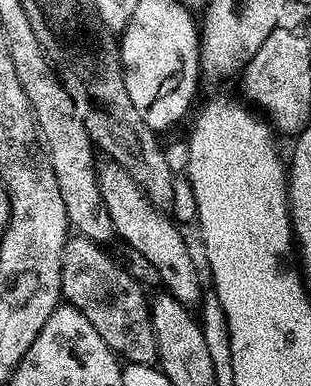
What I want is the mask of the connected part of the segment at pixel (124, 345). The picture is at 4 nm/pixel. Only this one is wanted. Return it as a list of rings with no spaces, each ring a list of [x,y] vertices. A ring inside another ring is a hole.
[[[82,236],[68,237],[63,249],[61,260],[61,284],[63,285],[63,298],[70,305],[75,306],[97,328],[101,340],[109,344],[109,348],[120,359],[128,363],[136,362],[142,366],[150,366],[158,363],[159,352],[157,348],[157,336],[151,323],[151,303],[148,291],[143,291],[144,283],[127,271],[126,266],[115,262],[106,254],[104,247],[98,242],[90,242]]]

